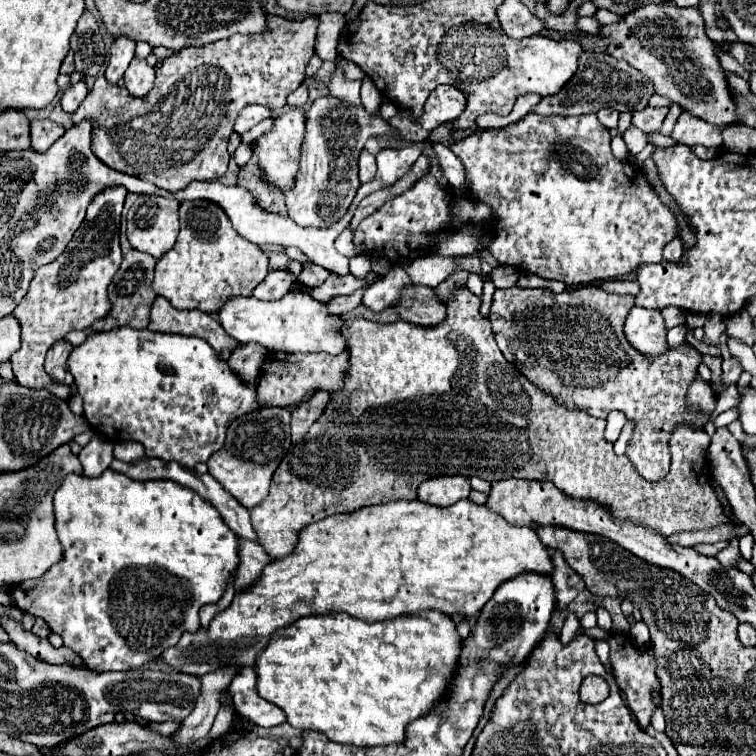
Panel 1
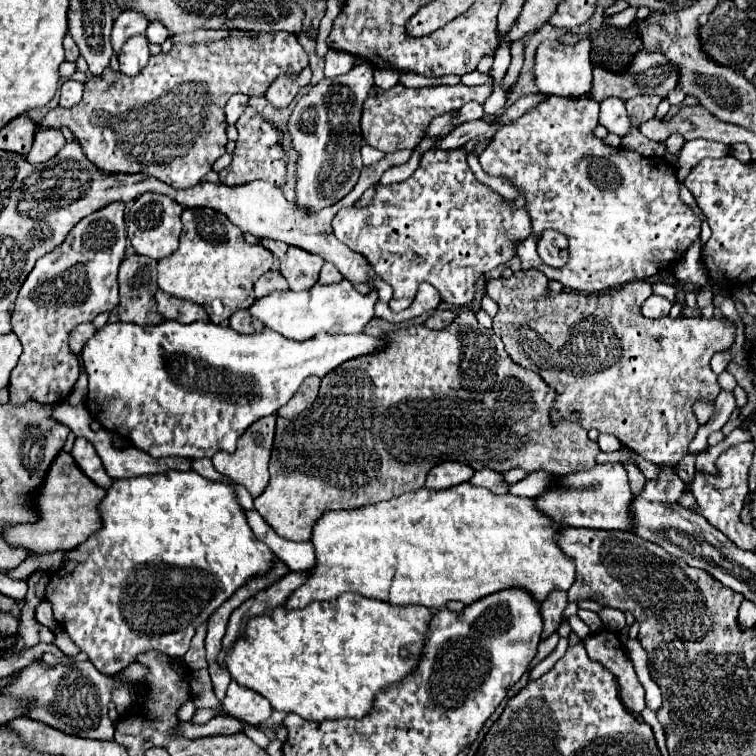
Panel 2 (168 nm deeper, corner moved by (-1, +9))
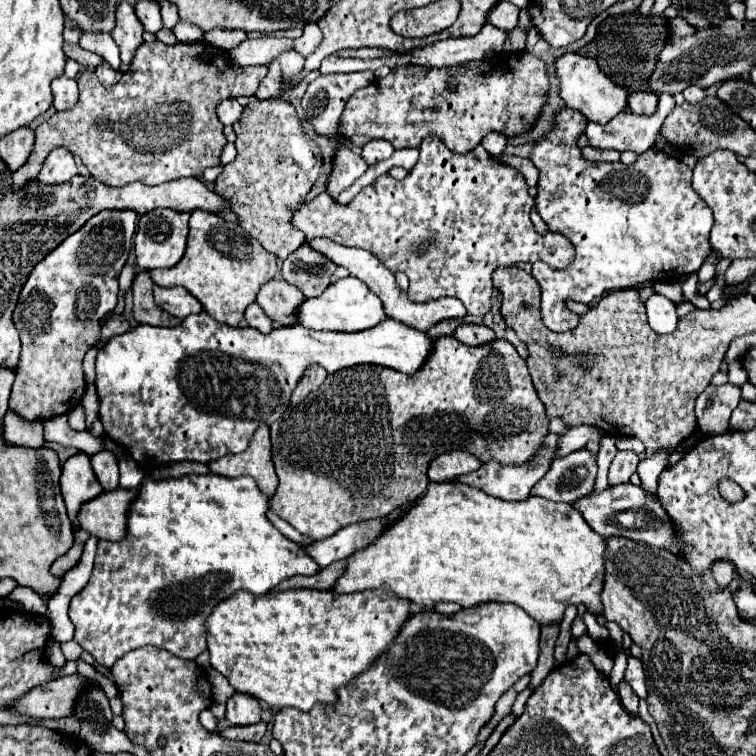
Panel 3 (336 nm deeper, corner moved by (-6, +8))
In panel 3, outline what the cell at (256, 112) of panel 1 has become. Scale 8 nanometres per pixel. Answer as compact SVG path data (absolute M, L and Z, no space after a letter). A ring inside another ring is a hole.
M236 99L220 101L220 105L216 107L216 115L224 125L234 125L242 115L242 105Z

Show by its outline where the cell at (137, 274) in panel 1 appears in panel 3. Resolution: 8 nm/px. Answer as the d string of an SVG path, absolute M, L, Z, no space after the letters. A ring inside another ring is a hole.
M142 271L134 279L134 319L138 323L146 323L146 325L154 325L154 327L180 325L180 319L168 315L154 303L152 287L154 287L154 281L150 279L148 271Z

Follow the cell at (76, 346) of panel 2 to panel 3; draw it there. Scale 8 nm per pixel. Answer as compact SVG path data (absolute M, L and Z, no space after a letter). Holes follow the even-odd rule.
M110 315L102 325L102 339L112 339L130 331L130 321L124 315Z

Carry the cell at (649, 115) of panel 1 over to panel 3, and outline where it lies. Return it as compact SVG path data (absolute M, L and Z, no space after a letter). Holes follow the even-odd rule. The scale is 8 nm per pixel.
M630 93L628 107L634 115L652 115L658 105L658 95L654 93Z

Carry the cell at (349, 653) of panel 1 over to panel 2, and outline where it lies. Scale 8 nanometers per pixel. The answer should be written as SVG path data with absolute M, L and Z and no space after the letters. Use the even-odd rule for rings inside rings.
M341 594L335 602L313 602L301 610L279 606L249 620L247 630L241 634L241 640L233 644L225 662L229 674L241 686L265 696L273 710L293 712L313 722L341 718L361 720L373 712L375 696L379 692L385 692L385 688L391 688L393 684L401 684L401 680L417 670L427 644L429 618L433 618L429 608L401 608L357 594Z

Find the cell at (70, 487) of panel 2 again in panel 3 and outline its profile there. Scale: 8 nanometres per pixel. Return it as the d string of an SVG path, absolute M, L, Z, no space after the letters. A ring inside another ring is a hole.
M140 487L136 489L114 489L98 495L96 499L82 505L78 521L80 529L86 529L90 535L108 541L122 541L126 537L126 517L132 501L138 497Z

